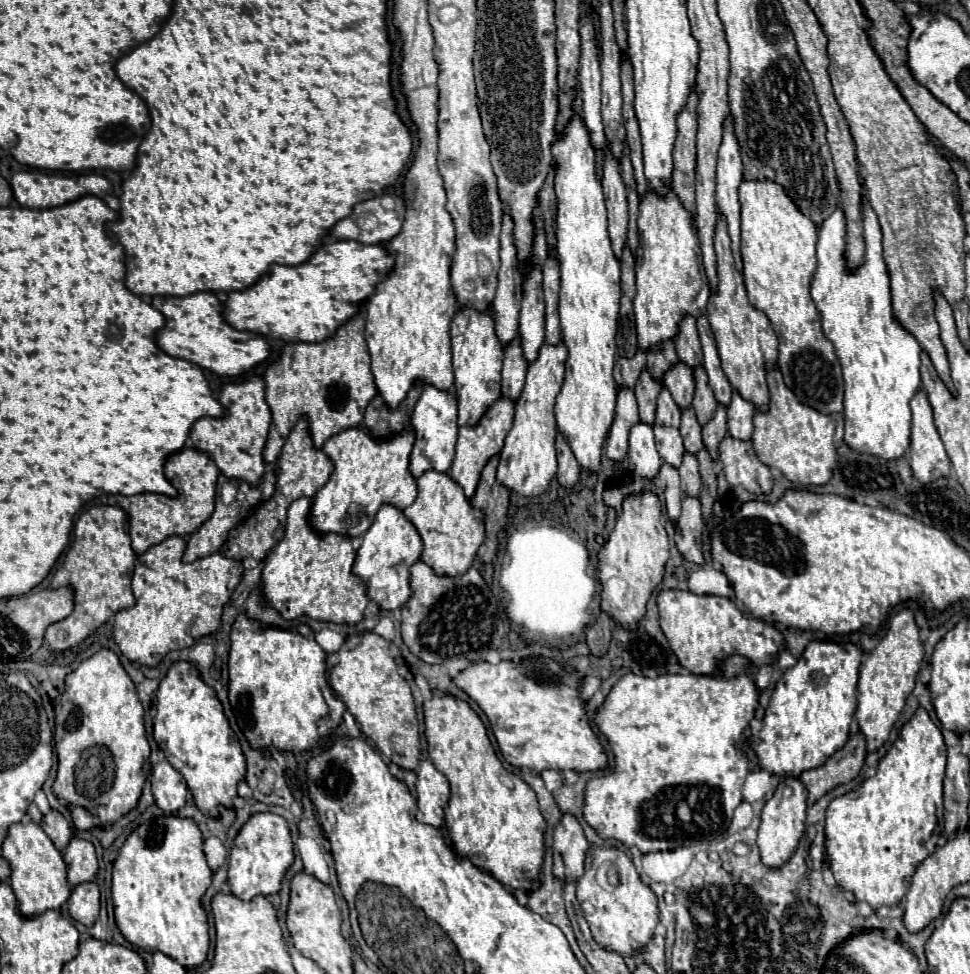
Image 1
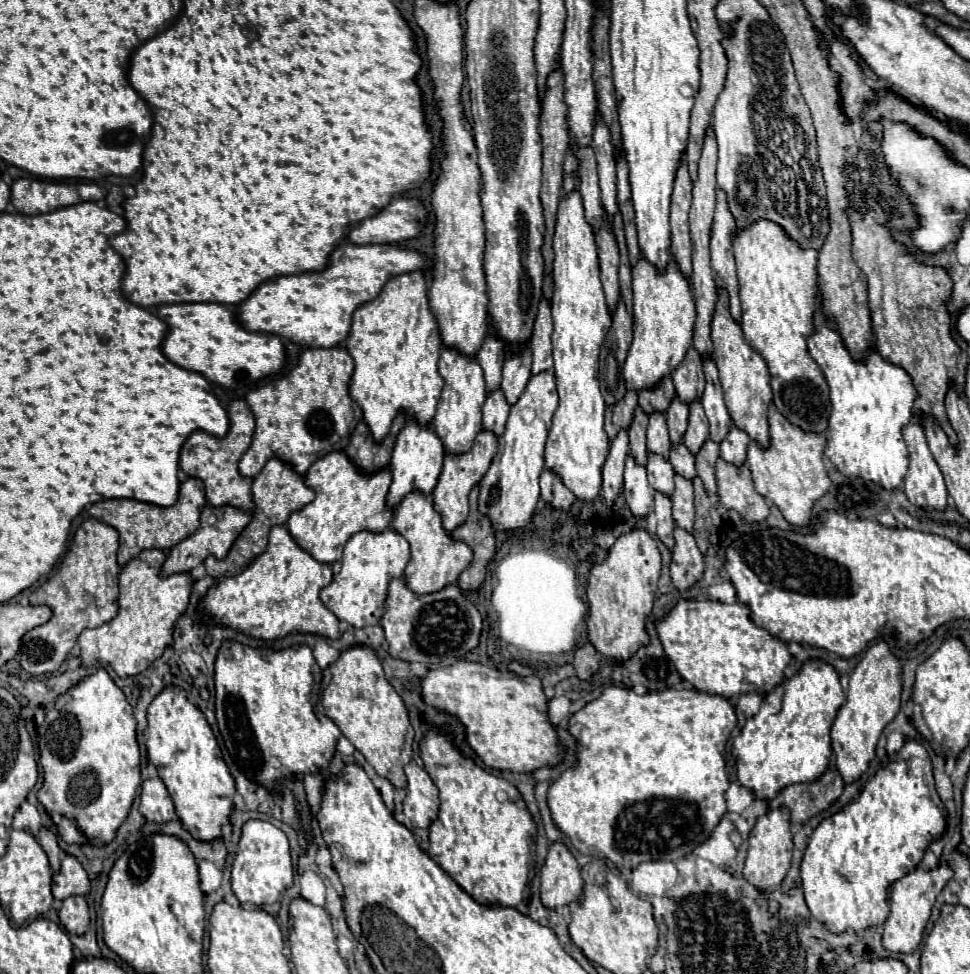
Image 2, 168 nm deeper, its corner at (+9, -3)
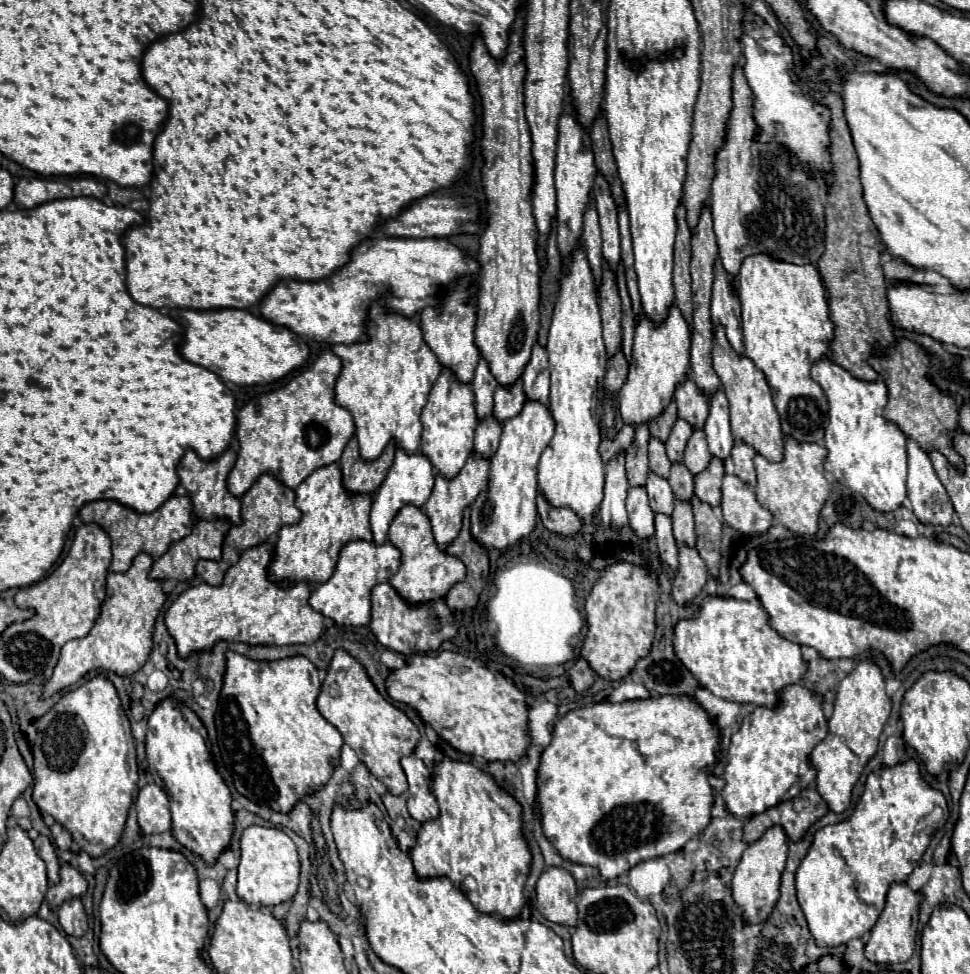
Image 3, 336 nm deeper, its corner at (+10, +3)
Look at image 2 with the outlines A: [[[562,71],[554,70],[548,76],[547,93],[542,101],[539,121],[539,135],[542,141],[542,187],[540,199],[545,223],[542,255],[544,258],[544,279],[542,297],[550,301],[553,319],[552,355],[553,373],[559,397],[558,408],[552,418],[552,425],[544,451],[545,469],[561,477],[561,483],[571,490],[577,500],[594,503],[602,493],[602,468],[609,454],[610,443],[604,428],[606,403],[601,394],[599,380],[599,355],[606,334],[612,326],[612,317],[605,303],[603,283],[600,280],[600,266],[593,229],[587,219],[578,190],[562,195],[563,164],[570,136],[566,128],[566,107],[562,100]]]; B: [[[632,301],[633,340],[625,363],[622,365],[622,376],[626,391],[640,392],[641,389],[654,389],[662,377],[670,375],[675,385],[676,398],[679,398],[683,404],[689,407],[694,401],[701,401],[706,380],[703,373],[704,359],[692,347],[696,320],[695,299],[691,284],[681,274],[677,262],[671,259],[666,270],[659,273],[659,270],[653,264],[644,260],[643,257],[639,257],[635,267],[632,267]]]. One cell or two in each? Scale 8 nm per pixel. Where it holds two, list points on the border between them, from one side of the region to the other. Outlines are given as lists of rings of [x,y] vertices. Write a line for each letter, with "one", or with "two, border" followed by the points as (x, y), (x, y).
A: two, border (563, 196), (557, 204), (551, 244), (553, 250), (553, 290), (550, 300)
B: two, border (691, 347), (685, 352), (677, 367), (669, 374)

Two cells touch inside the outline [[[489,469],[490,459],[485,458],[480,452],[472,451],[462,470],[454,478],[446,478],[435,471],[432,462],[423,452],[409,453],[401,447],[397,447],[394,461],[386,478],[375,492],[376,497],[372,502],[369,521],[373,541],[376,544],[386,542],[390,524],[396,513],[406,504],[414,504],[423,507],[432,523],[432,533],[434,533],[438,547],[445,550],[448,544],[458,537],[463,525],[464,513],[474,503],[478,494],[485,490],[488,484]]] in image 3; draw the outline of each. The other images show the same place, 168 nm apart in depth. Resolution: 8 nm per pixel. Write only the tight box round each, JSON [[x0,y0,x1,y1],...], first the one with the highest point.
[[370,447,435,544],[423,451,490,550]]

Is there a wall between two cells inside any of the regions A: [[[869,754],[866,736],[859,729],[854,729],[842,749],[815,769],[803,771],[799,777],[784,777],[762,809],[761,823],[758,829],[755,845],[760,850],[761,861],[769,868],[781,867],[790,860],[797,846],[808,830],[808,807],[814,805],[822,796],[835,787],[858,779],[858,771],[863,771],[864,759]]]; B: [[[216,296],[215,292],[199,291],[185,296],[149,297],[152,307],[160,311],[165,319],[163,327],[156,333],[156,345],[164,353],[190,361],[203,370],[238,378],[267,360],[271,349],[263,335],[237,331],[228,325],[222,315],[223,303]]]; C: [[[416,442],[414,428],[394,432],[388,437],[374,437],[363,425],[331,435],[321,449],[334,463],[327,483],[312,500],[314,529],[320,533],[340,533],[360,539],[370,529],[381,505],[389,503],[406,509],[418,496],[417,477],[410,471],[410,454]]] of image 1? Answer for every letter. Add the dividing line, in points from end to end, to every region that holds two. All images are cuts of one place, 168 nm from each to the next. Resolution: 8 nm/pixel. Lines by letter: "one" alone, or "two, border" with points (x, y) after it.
A: two, border (799, 777), (807, 790), (806, 804), (808, 806)
B: one
C: one

